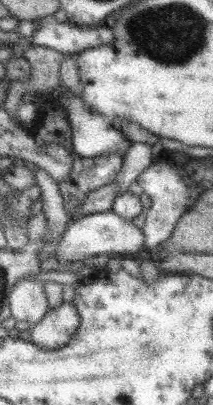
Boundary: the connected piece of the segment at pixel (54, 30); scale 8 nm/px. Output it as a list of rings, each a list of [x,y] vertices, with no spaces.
[[[47,16],[39,20],[33,35],[32,43],[48,47],[49,49],[59,50],[65,55],[79,54],[82,51],[113,43],[113,31],[109,27],[101,29],[89,29],[89,27],[79,27],[74,22],[58,21],[55,16]]]

